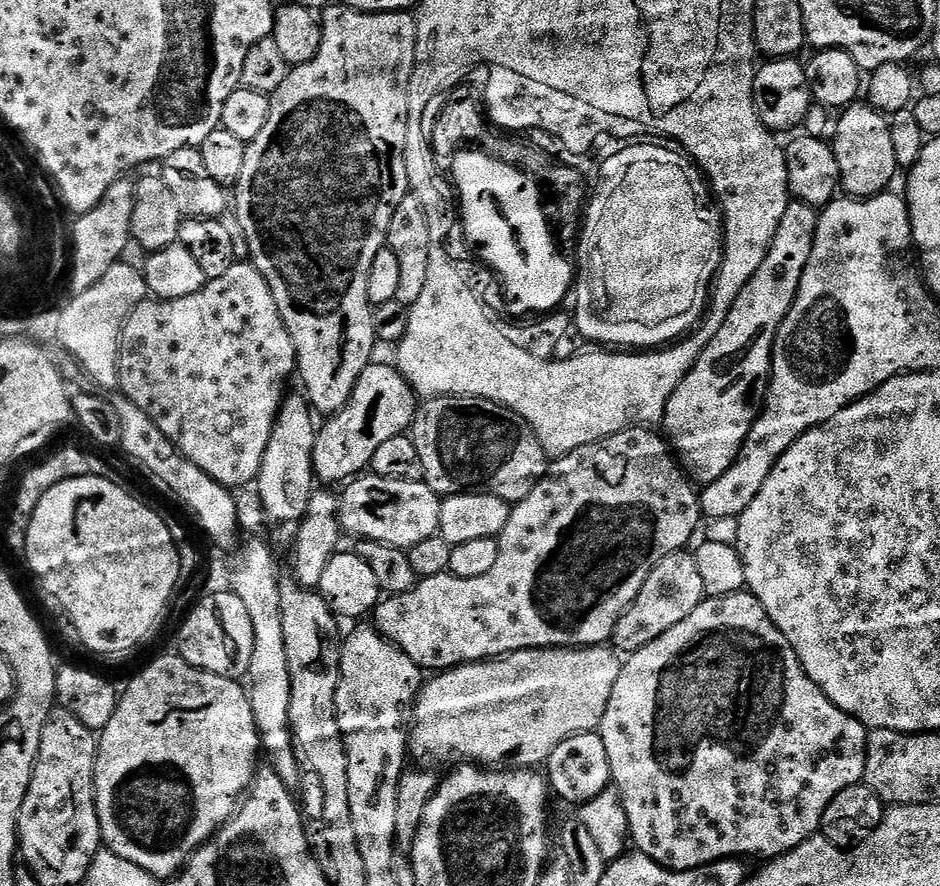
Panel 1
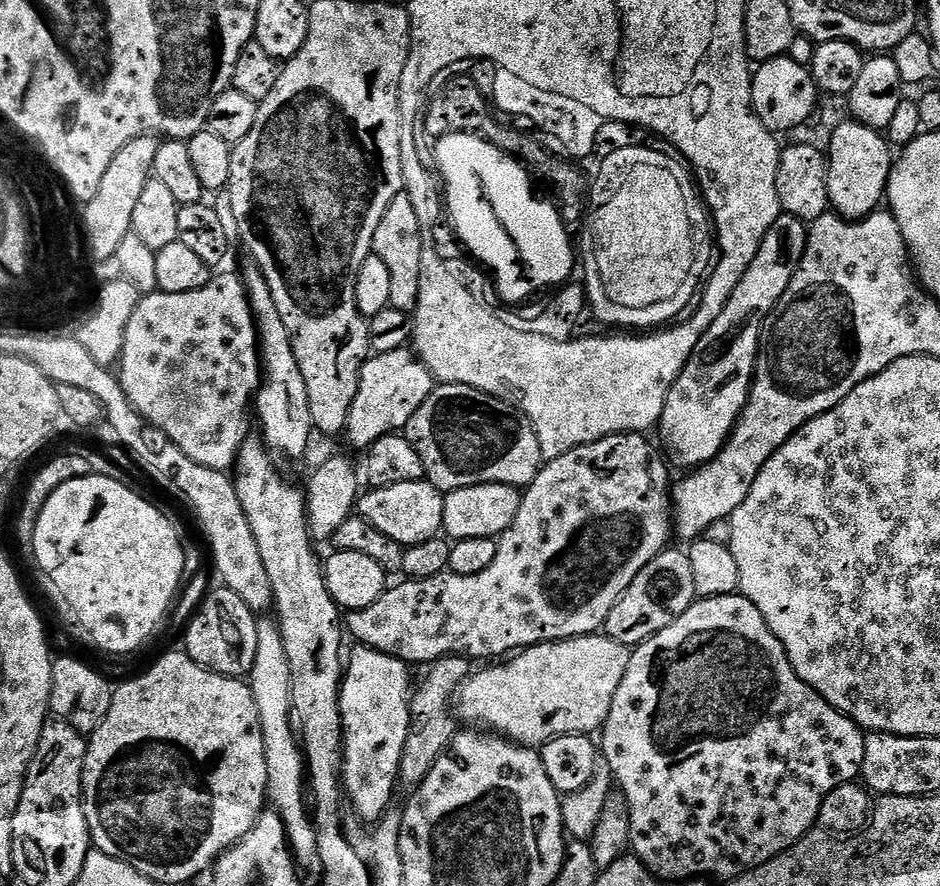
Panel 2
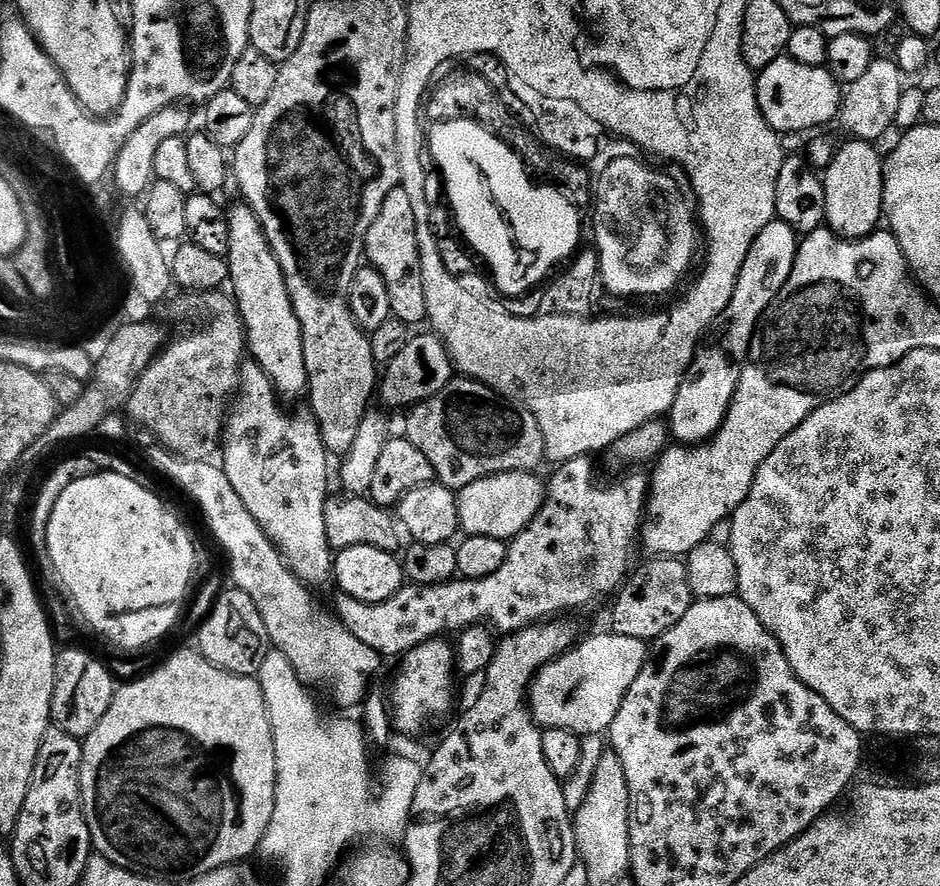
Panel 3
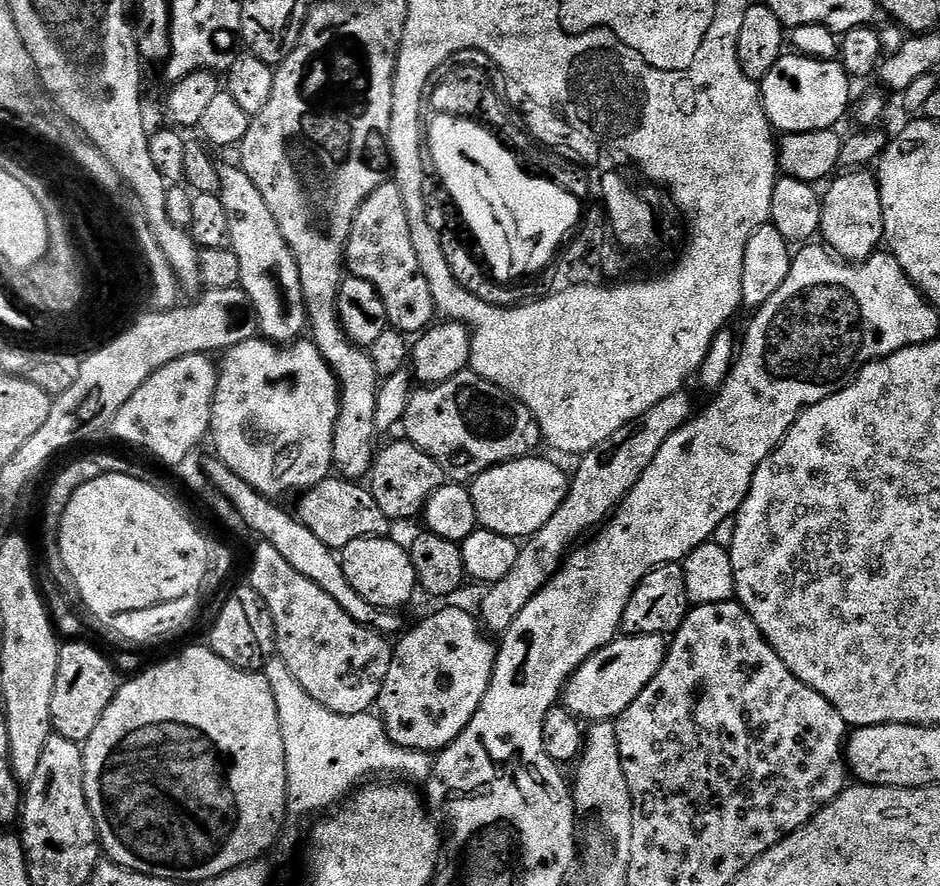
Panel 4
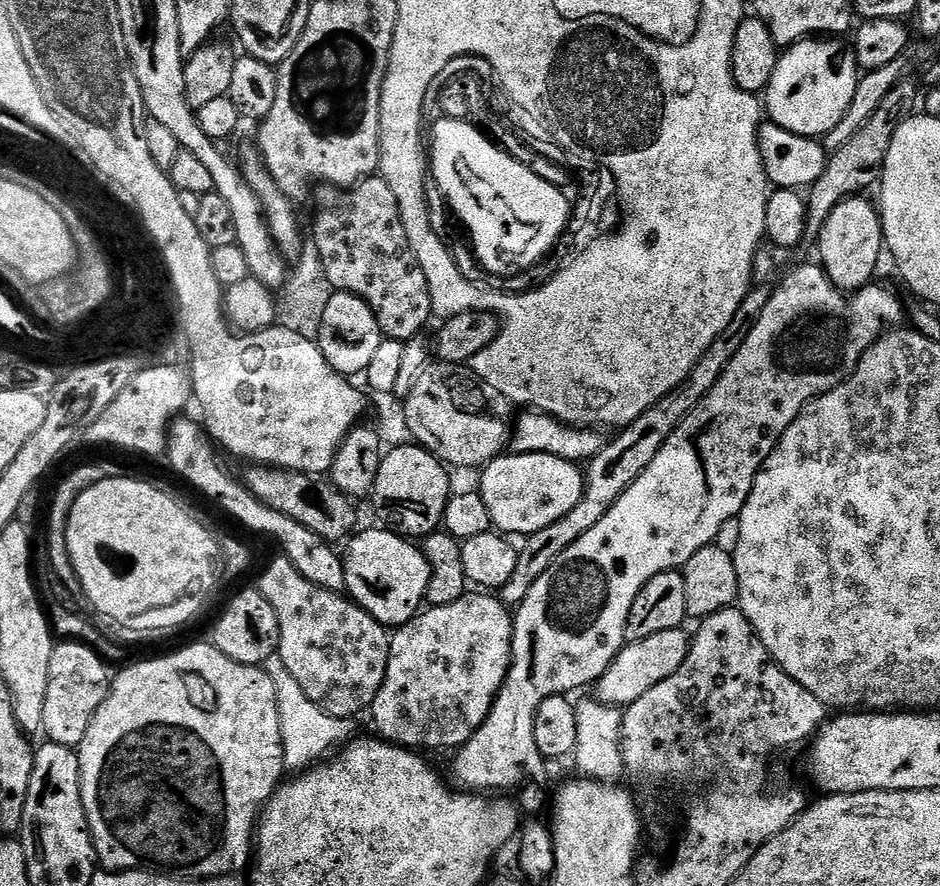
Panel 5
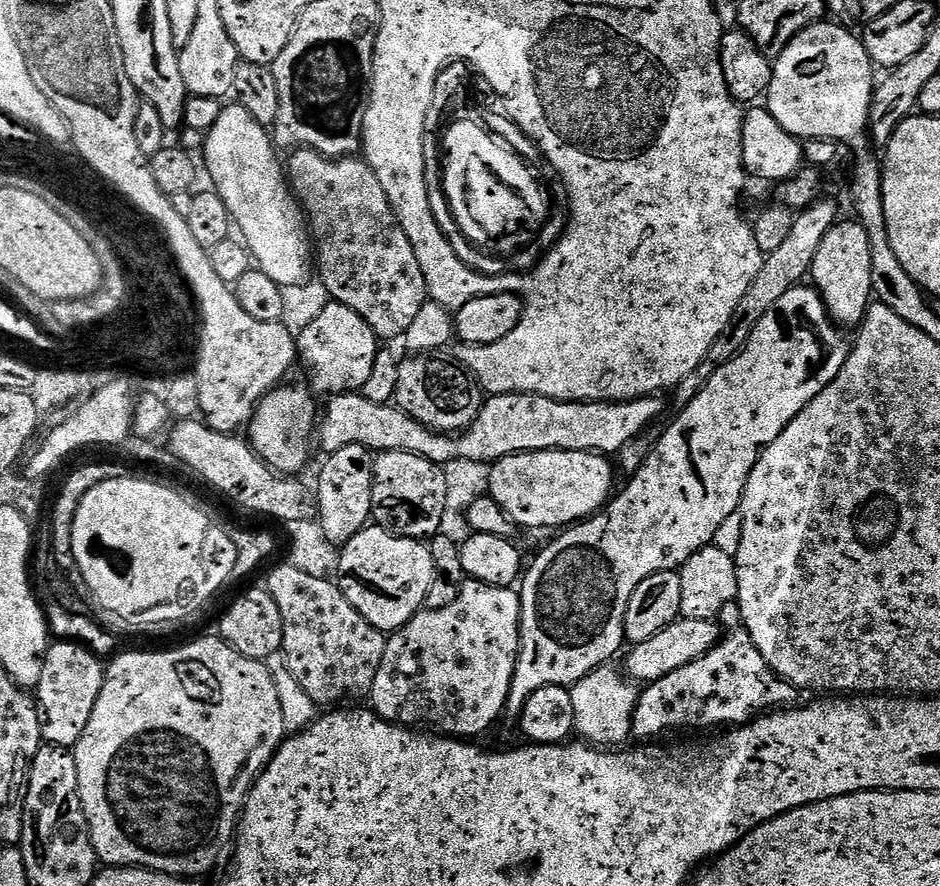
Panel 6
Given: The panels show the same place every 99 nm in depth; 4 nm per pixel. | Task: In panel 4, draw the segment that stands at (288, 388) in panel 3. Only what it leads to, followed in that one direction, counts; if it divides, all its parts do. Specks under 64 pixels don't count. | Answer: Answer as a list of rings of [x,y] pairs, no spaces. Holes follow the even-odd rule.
[[[220,164],[218,195],[222,206],[226,206],[226,219],[230,221],[232,252],[238,254],[239,287],[250,298],[260,332],[267,339],[287,346],[305,335],[308,322],[298,262],[286,238],[282,238],[282,230],[278,230],[278,222],[274,222],[274,214],[270,214],[270,206],[266,206],[266,198],[262,198],[258,186],[250,182],[243,168],[232,164]]]

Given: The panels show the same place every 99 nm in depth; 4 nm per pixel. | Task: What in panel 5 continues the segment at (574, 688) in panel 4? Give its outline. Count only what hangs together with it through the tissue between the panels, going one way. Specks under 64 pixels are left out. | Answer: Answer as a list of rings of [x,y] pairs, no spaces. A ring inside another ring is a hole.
[[[683,627],[674,630],[662,630],[662,634],[650,634],[645,640],[634,640],[625,643],[614,658],[614,662],[600,675],[594,685],[595,699],[602,704],[627,706],[633,704],[646,690],[658,686],[658,682],[666,682],[670,674],[686,662],[686,654],[690,643],[689,633],[684,633]]]

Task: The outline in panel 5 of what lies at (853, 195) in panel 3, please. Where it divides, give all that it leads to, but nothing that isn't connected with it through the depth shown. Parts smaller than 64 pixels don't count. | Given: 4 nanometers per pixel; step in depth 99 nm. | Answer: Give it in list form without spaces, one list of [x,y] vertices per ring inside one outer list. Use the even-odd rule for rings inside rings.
[[[863,195],[853,196],[844,200],[830,214],[826,220],[826,226],[820,232],[819,263],[824,273],[832,280],[832,285],[842,292],[849,294],[866,288],[873,283],[876,267],[880,264],[880,252],[885,251],[884,227],[880,221],[880,213],[877,205],[872,204]]]

